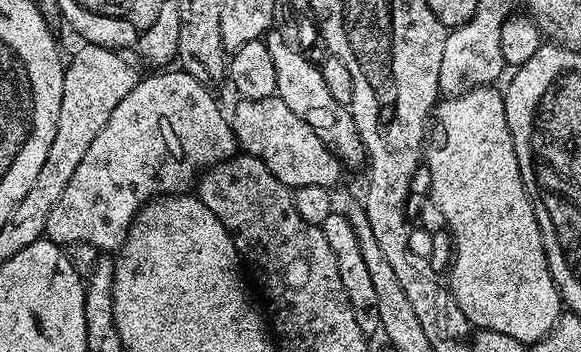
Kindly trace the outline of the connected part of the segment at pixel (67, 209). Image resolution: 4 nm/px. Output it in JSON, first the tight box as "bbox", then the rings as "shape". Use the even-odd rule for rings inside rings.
{"bbox":[44,69,239,253],"shape":[[[161,69],[153,73],[157,75],[149,75],[146,79],[145,76],[138,78],[135,89],[131,89],[131,93],[127,93],[127,97],[123,97],[123,101],[115,105],[111,117],[107,117],[107,125],[103,125],[95,141],[87,145],[87,153],[83,153],[79,169],[71,173],[67,189],[63,189],[59,201],[51,209],[44,238],[58,245],[83,242],[90,243],[101,253],[116,252],[125,242],[125,234],[129,232],[137,212],[154,194],[157,163],[162,163],[165,167],[204,168],[206,165],[221,163],[224,159],[232,159],[238,154],[239,144],[237,134],[233,132],[233,124],[226,112],[225,115],[221,112],[216,97],[204,87],[206,84],[192,70],[169,70],[173,69]]]}

